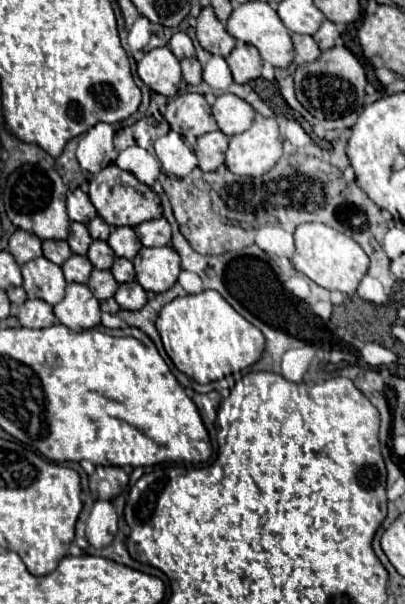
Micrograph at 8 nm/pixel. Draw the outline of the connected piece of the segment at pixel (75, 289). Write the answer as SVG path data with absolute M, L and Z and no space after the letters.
M69 284L65 298L53 310L57 320L75 332L95 328L101 322L99 302L85 284Z

